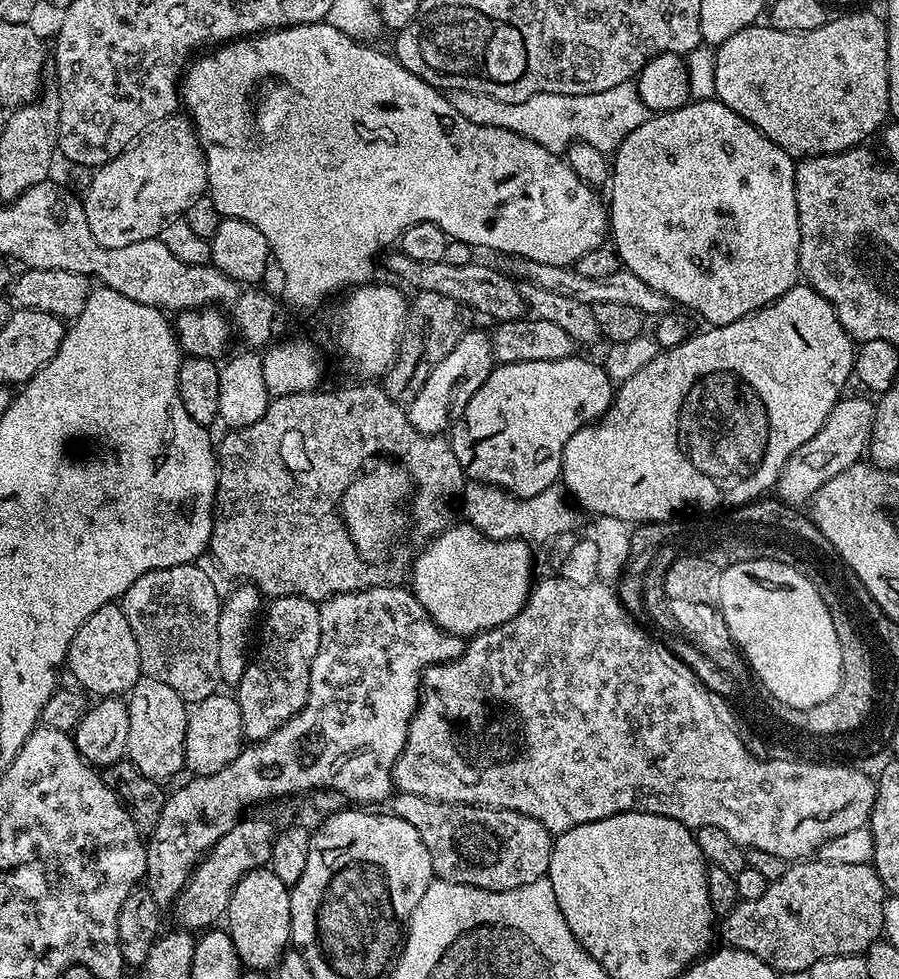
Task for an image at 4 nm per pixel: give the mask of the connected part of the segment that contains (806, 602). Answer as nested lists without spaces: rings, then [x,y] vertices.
[[[773,560],[742,561],[738,566],[733,567],[732,572],[725,573],[724,580],[718,581],[717,593],[718,611],[725,624],[728,625],[728,634],[734,641],[735,647],[742,650],[742,656],[750,665],[757,681],[763,685],[767,692],[774,694],[778,698],[778,702],[793,706],[811,706],[826,702],[834,695],[841,680],[838,634],[832,628],[831,611],[824,607],[823,598],[816,591],[815,585],[809,583],[807,577],[801,576],[796,568],[785,568],[782,562],[774,562]]]

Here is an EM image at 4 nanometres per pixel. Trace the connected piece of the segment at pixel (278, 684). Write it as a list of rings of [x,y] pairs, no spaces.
[[[277,596],[271,601],[272,604],[263,613],[262,622],[264,620],[264,633],[260,636],[260,649],[255,650],[254,659],[249,663],[245,673],[242,674],[241,681],[234,687],[234,695],[238,702],[238,708],[242,710],[242,726],[244,727],[244,735],[249,741],[255,742],[269,736],[274,730],[278,730],[278,726],[282,726],[290,718],[294,718],[294,714],[298,714],[302,710],[302,706],[308,702],[308,691],[310,690],[310,666],[314,662],[314,654],[318,654],[318,642],[322,634],[322,626],[320,625],[320,604],[314,600],[307,600],[301,596]]]

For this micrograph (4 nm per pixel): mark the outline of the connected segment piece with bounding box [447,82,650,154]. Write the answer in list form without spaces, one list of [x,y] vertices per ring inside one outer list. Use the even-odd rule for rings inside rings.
[[[632,82],[598,90],[598,94],[534,94],[526,102],[502,102],[493,96],[466,90],[449,91],[447,97],[462,118],[470,118],[478,126],[494,126],[522,134],[557,154],[564,154],[576,141],[588,143],[605,154],[615,153],[618,145],[650,115],[640,100],[637,85]]]

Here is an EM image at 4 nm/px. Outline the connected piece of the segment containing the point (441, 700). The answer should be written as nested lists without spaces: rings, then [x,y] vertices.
[[[553,574],[549,580],[544,580],[541,584],[539,581],[533,587],[528,594],[528,601],[524,603],[522,610],[518,614],[514,614],[514,618],[510,618],[510,622],[485,632],[476,633],[465,643],[464,653],[456,660],[447,660],[445,664],[430,664],[425,668],[424,675],[420,678],[420,703],[416,705],[416,712],[408,722],[406,746],[402,750],[400,757],[396,759],[396,765],[392,771],[392,783],[399,791],[418,794],[427,800],[441,800],[444,804],[475,804],[485,808],[505,808],[506,810],[521,812],[538,822],[542,822],[542,826],[546,826],[546,830],[553,834],[569,832],[574,830],[574,826],[598,822],[602,818],[617,816],[623,812],[649,812],[655,816],[665,816],[671,820],[676,820],[678,823],[685,824],[685,826],[693,830],[702,826],[718,826],[718,830],[726,830],[726,834],[730,834],[730,838],[734,838],[734,842],[738,842],[741,848],[745,850],[750,848],[766,850],[766,854],[778,854],[778,858],[789,862],[799,862],[811,857],[813,854],[819,853],[822,845],[830,838],[838,838],[838,834],[847,834],[848,831],[858,830],[869,823],[875,800],[872,799],[872,784],[869,784],[868,780],[864,779],[864,776],[859,776],[856,772],[845,771],[844,769],[800,768],[800,764],[780,764],[780,776],[768,776],[768,768],[764,768],[764,764],[752,764],[752,760],[748,760],[748,756],[744,753],[744,748],[740,746],[740,741],[732,742],[732,736],[732,727],[726,722],[726,718],[718,707],[717,697],[671,649],[663,642],[649,636],[647,631],[633,619],[631,613],[628,612],[627,608],[624,607],[624,603],[617,596],[615,587],[609,586],[604,582],[597,582],[590,586],[574,586],[574,582]]]

